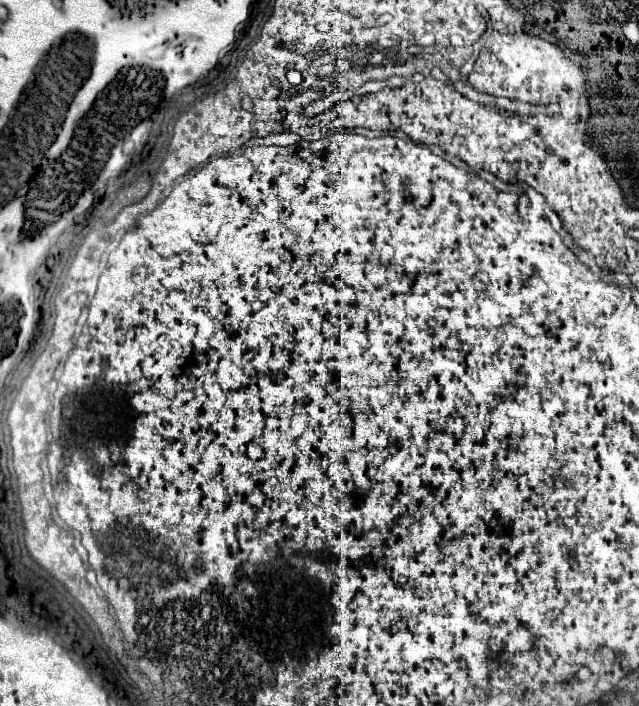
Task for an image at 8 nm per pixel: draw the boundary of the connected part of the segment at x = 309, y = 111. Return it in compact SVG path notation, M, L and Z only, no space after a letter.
M329 96L323 97L323 99L309 102L303 109L303 115L312 118L319 114L324 114L324 112L332 109L333 106L331 107L331 99L328 99L328 97Z

